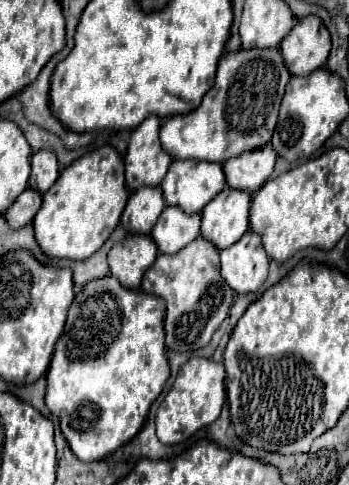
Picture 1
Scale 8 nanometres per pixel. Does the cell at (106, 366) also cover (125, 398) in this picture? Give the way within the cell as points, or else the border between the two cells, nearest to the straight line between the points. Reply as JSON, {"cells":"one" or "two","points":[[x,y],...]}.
{"cells":"one","points":[[111,386]]}

